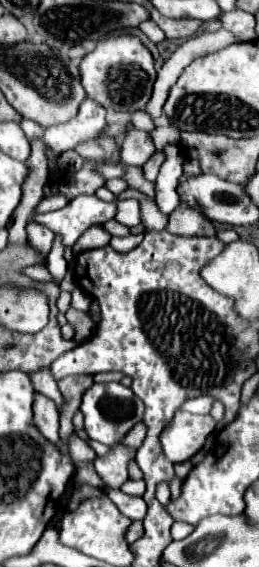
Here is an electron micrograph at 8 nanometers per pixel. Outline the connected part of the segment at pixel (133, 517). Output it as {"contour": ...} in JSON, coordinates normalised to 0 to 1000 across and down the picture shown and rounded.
{"contour":[[[409,862],[409,869],[440,884],[440,891],[463,898],[463,905],[486,908],[502,919],[548,919],[564,912],[564,887],[548,877],[502,877],[448,862]]]}

